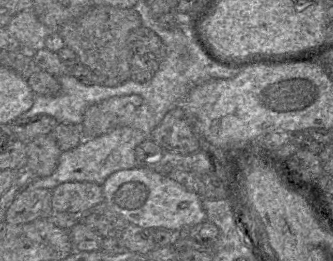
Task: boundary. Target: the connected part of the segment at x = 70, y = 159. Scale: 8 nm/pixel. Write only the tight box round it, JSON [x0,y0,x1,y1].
[27,126,147,190]

